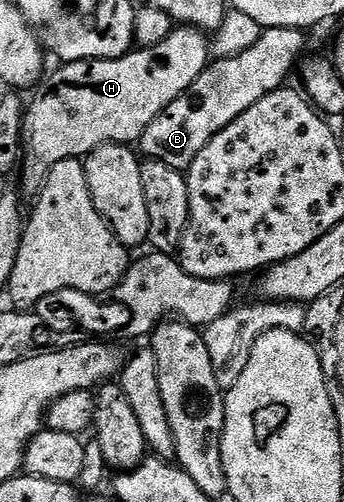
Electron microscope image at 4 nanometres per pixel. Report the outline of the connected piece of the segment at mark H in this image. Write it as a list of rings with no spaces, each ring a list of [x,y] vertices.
[[[178,25],[155,48],[137,48],[121,58],[64,63],[62,70],[50,73],[40,83],[38,94],[25,111],[20,193],[26,199],[36,199],[51,176],[51,168],[63,160],[84,159],[101,146],[136,143],[155,116],[199,80],[210,61],[210,39],[192,26]]]

